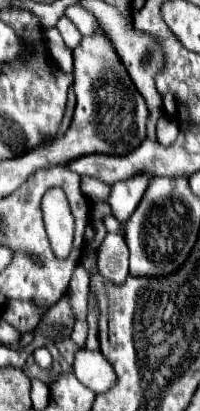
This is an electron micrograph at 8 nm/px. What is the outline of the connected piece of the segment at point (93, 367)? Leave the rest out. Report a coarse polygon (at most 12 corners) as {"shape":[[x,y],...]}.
{"shape":[[80,349],[74,375],[96,395],[116,383],[100,351]]}

